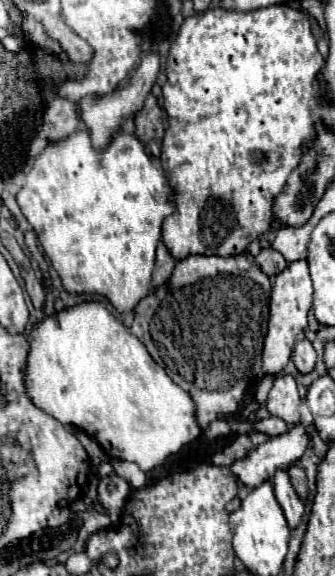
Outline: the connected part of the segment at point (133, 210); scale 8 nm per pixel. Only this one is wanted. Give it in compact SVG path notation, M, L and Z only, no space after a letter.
M77 131L65 141L49 143L43 153L37 155L23 189L17 193L17 203L59 273L63 289L71 295L103 295L119 313L127 313L133 311L151 289L161 223L175 209L175 205L167 201L169 195L171 189L159 159L147 155L135 135L119 131L105 151L97 151L91 145L89 133Z

